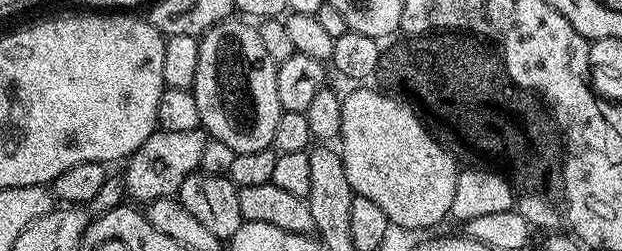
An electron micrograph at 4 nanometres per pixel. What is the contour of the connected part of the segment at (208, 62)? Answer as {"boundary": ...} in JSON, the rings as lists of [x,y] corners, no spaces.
{"boundary":[[[229,17],[223,23],[214,25],[209,31],[199,36],[198,67],[190,88],[194,101],[198,101],[200,127],[211,138],[222,141],[222,145],[230,145],[230,149],[234,149],[236,155],[269,150],[273,146],[274,131],[281,114],[276,76],[278,64],[262,46],[259,30],[251,25],[253,26],[251,22]]]}

